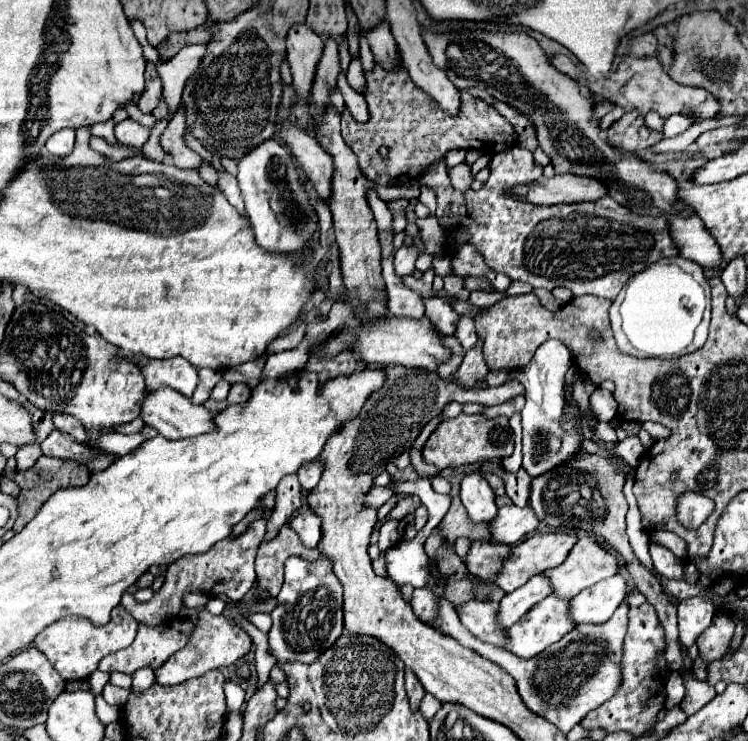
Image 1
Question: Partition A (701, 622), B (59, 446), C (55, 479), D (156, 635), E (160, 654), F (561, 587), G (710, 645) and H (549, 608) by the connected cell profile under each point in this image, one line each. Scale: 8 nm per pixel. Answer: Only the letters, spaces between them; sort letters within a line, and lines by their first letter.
A
B
C
D E
F
G
H

